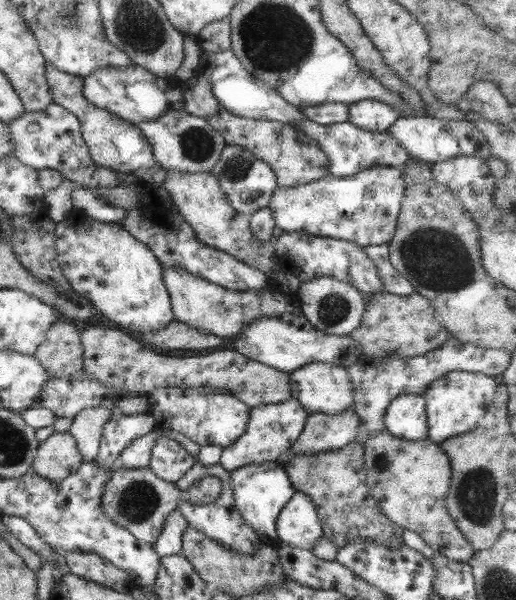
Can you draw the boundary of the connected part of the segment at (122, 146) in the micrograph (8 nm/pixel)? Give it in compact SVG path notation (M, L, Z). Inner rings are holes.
M56 68L46 69L46 77L48 77L48 85L54 98L53 102L61 105L68 112L74 114L78 121L80 121L81 135L86 146L89 148L89 155L92 160L98 165L113 170L114 172L121 174L130 173L136 175L144 182L160 183L161 186L164 184L167 172L154 158L153 149L150 146L150 143L146 141L146 137L144 137L143 133L136 125L130 124L128 121L124 121L120 119L120 117L117 117L117 115L92 105L83 96L83 78L80 76L72 75Z

